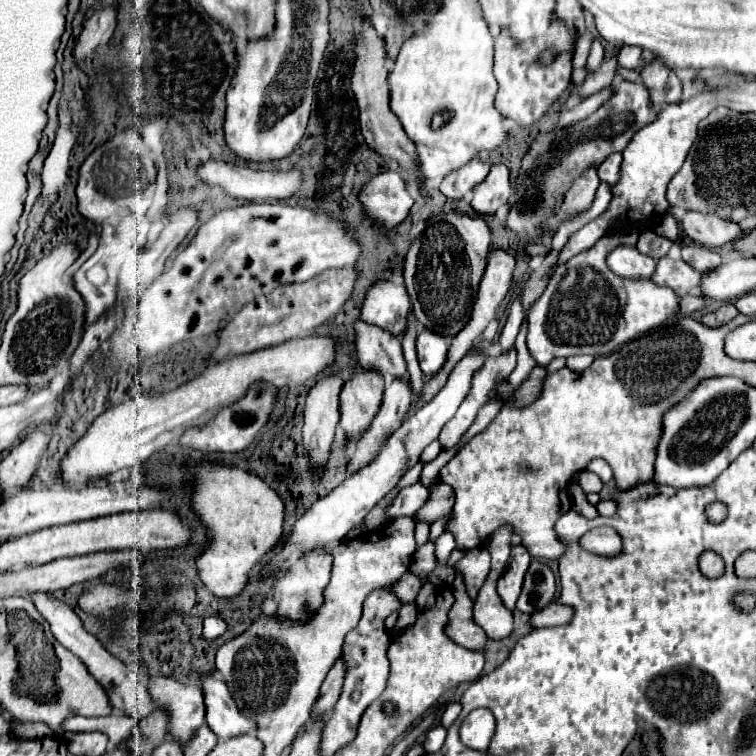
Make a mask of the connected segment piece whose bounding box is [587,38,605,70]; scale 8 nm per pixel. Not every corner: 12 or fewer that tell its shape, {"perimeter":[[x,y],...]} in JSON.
{"perimeter":[[599,38],[593,40],[587,66],[599,66],[603,60],[603,46]]}

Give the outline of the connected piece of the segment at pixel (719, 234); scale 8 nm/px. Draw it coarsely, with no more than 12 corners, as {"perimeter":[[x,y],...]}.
{"perimeter":[[685,212],[693,244],[731,246],[745,234],[717,214]]}

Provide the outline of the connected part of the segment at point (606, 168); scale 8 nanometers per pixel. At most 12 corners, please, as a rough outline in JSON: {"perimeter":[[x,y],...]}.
{"perimeter":[[621,154],[609,156],[597,170],[599,180],[619,182]]}

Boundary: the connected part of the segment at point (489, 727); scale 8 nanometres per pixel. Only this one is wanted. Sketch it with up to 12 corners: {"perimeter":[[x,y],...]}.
{"perimeter":[[487,708],[469,712],[459,728],[461,742],[487,750],[495,716]]}

